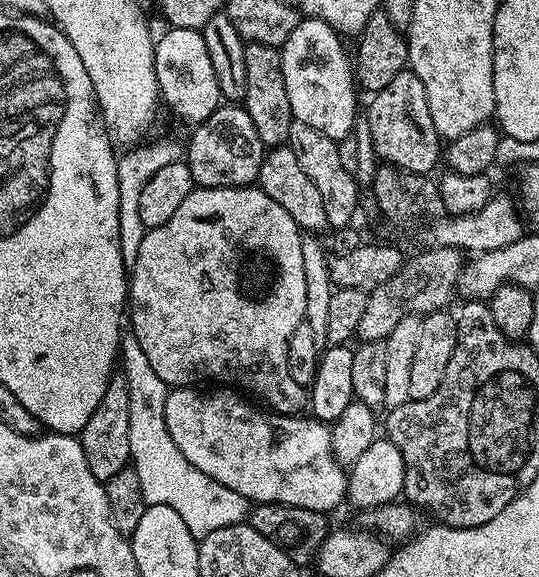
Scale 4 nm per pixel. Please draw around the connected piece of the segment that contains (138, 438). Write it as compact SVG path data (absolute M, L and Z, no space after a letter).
M129 332L122 335L120 372L125 376L128 384L128 440L130 441L132 469L136 472L136 476L140 476L140 488L144 492L146 503L152 506L172 508L172 512L177 512L184 519L184 524L188 524L192 536L199 540L208 536L208 532L216 532L216 528L245 523L251 507L248 499L240 496L240 492L232 492L232 488L224 488L224 484L220 484L212 476L204 476L204 472L188 464L188 460L184 460L184 452L180 452L176 444L172 444L172 436L164 420L167 384L164 380L160 380L160 376L156 376L152 364L148 364L148 356L144 356L140 344L136 344L136 336Z

